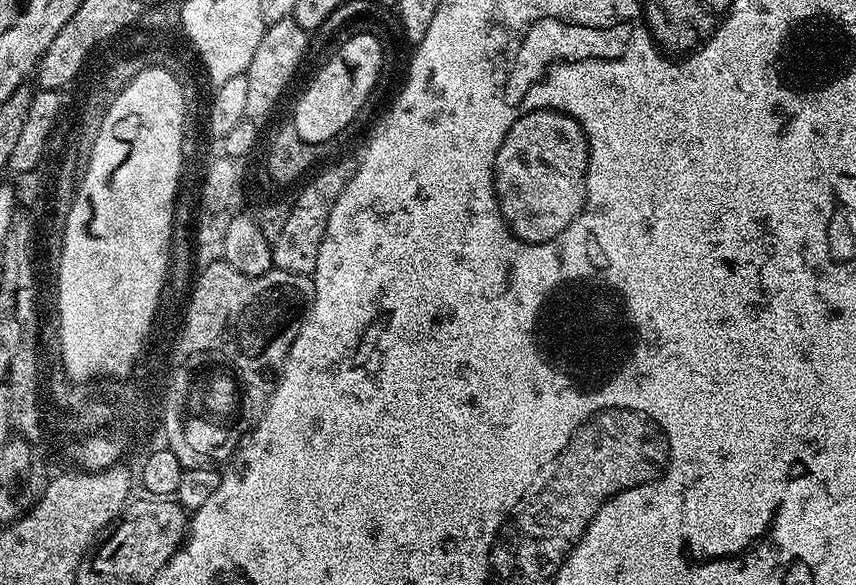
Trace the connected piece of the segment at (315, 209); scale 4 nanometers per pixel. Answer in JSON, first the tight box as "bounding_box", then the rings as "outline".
{"bounding_box":[272,160,354,276],"outline":[[[344,160],[341,162],[341,164],[332,164],[329,166],[329,168],[323,168],[324,167],[321,167],[319,169],[321,172],[318,173],[317,176],[314,177],[313,180],[310,181],[309,184],[297,194],[296,201],[291,201],[288,209],[288,217],[281,226],[281,229],[278,233],[278,238],[272,241],[272,266],[277,272],[289,272],[290,274],[298,274],[299,276],[312,276],[316,271],[316,267],[318,266],[318,250],[322,250],[322,238],[326,234],[326,226],[330,222],[330,210],[334,210],[334,202],[338,202],[338,194],[342,194],[342,190],[346,190],[346,186],[350,182],[350,178],[352,177],[354,171],[354,164],[353,161],[350,162],[348,160]]]}

